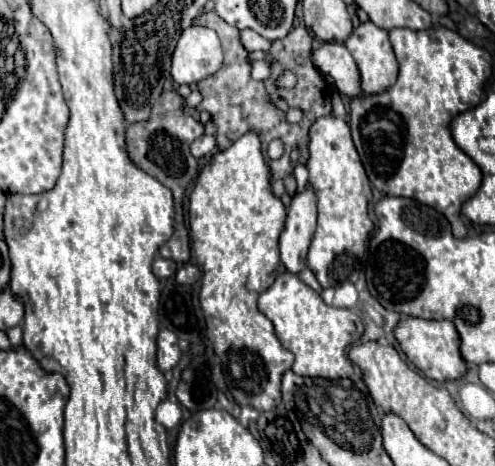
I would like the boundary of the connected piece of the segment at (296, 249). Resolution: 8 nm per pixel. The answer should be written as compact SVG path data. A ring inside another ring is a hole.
M307 183L301 193L295 193L287 207L285 229L281 231L279 249L281 263L287 271L299 273L307 265L307 251L315 233L317 221L317 197L313 187Z

